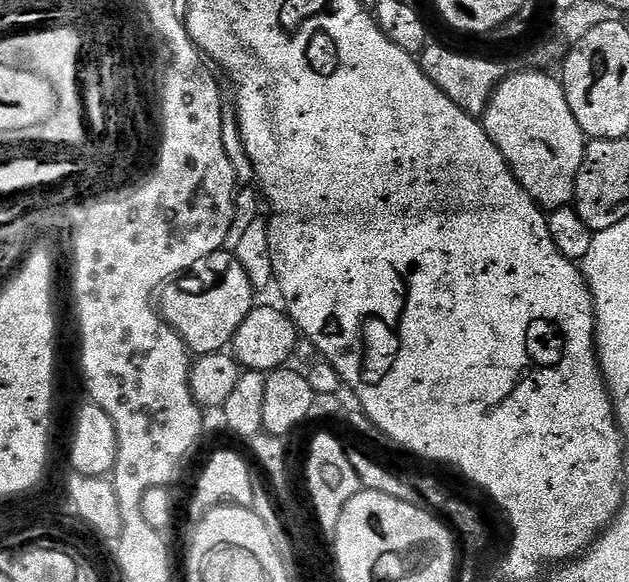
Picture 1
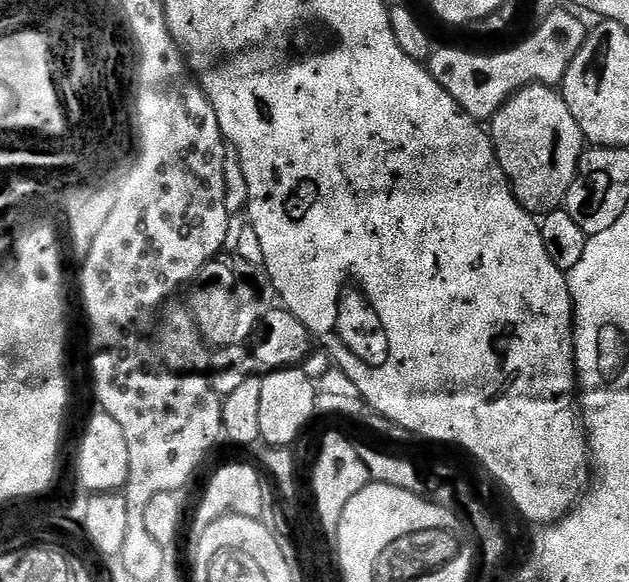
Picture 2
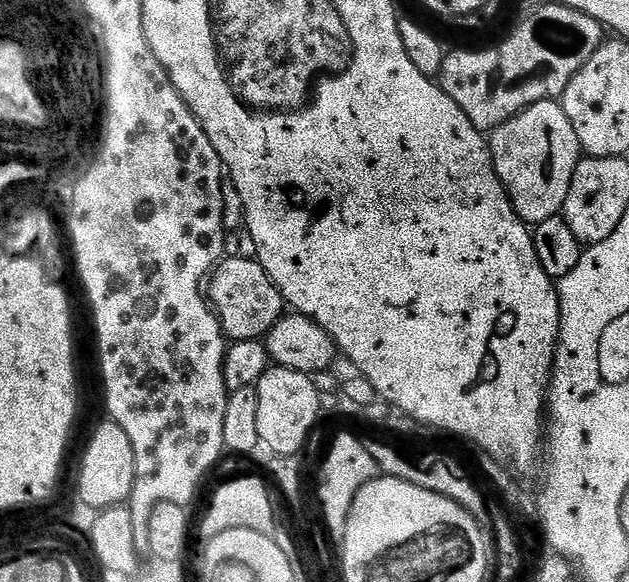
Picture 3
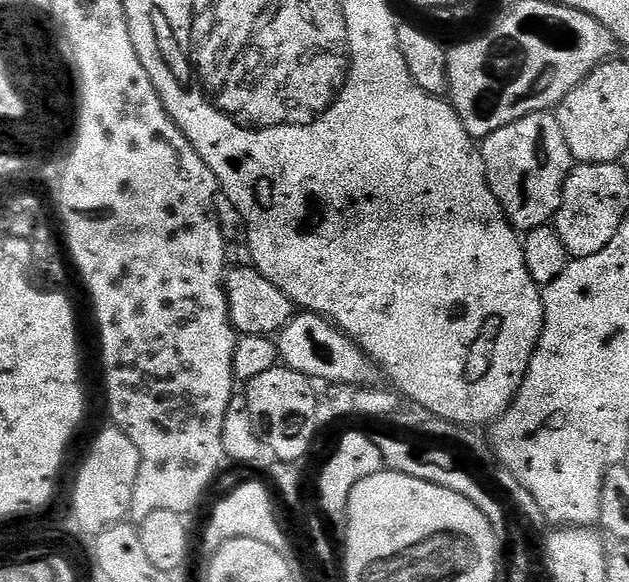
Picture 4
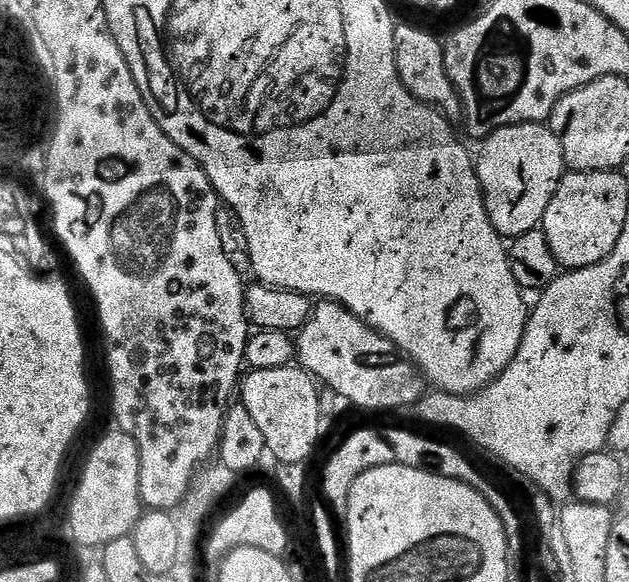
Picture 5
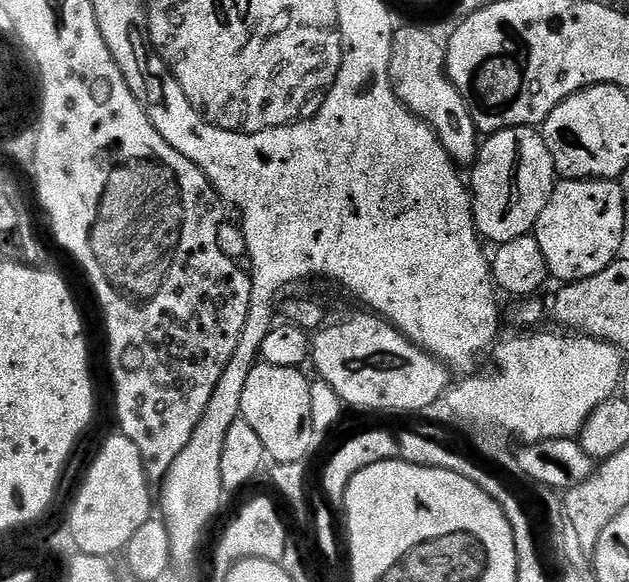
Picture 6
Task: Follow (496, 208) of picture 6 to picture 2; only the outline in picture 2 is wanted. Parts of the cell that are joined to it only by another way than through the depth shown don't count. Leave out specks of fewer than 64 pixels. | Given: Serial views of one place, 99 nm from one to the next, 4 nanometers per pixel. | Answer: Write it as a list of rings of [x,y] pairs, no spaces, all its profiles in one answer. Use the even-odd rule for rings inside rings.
[[[532,84],[515,92],[492,116],[490,135],[512,193],[525,210],[547,214],[567,201],[586,141],[578,122],[574,122],[574,114],[570,114],[570,106],[555,87]]]

